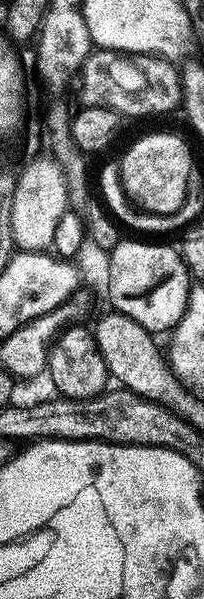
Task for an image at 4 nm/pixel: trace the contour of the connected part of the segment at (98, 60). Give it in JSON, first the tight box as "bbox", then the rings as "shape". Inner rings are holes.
{"bbox":[76,49,182,116],"shape":[[[95,49],[86,57],[81,70],[76,75],[78,98],[81,107],[102,107],[116,111],[119,116],[158,116],[175,110],[181,105],[182,85],[179,82],[179,71],[173,61],[152,54],[121,54],[119,50]]]}

